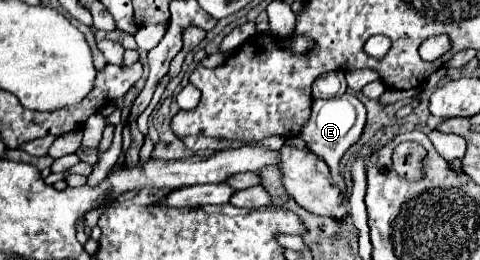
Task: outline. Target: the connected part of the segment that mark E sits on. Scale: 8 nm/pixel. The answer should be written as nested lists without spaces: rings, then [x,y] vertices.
[[[346,92],[344,96],[336,96],[336,98],[330,98],[330,100],[314,100],[312,116],[300,132],[300,138],[308,144],[308,148],[330,166],[334,182],[340,186],[340,190],[342,190],[340,194],[344,194],[344,196],[348,194],[348,186],[346,186],[346,180],[340,174],[340,158],[344,156],[344,152],[352,144],[356,144],[356,140],[360,138],[360,134],[364,130],[364,124],[366,124],[364,104],[354,94]]]

